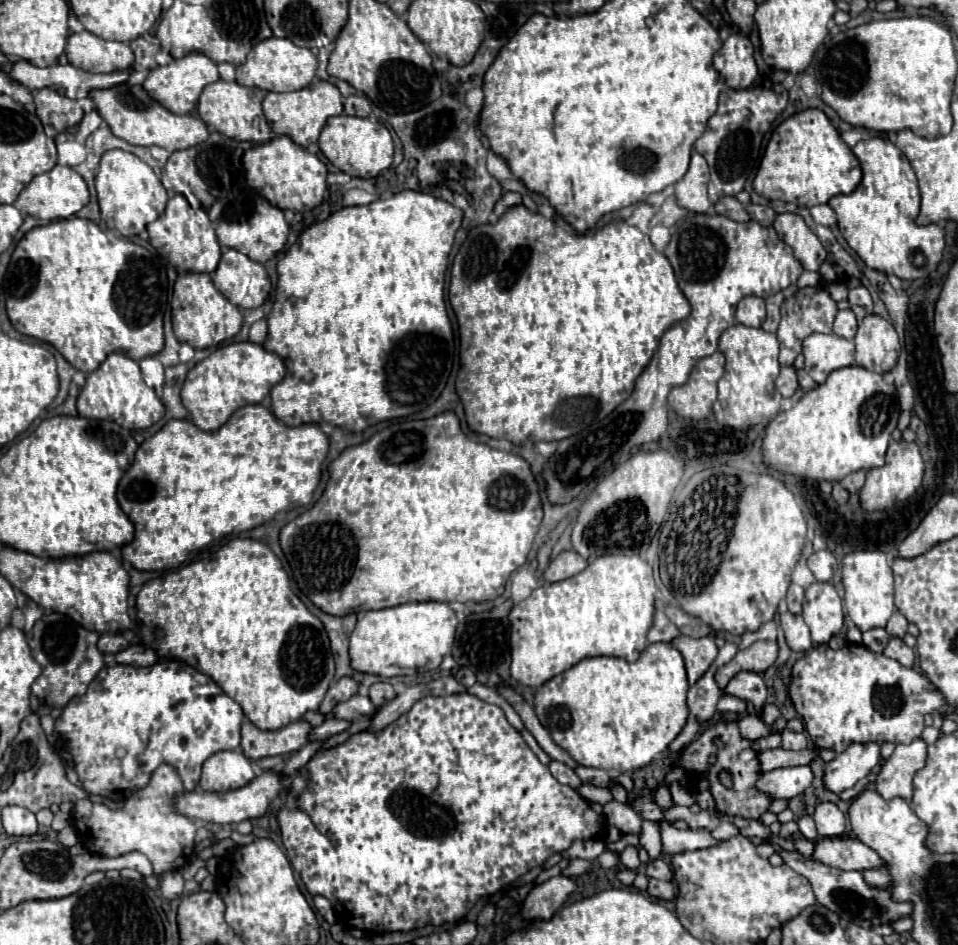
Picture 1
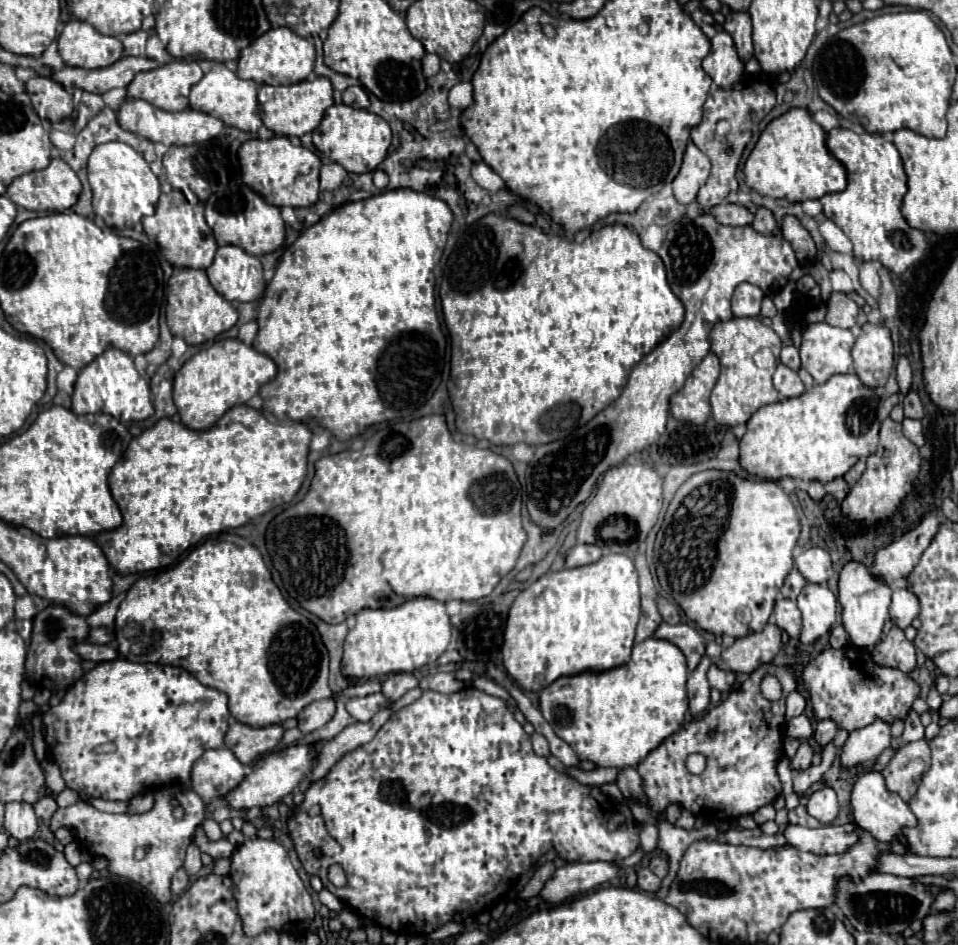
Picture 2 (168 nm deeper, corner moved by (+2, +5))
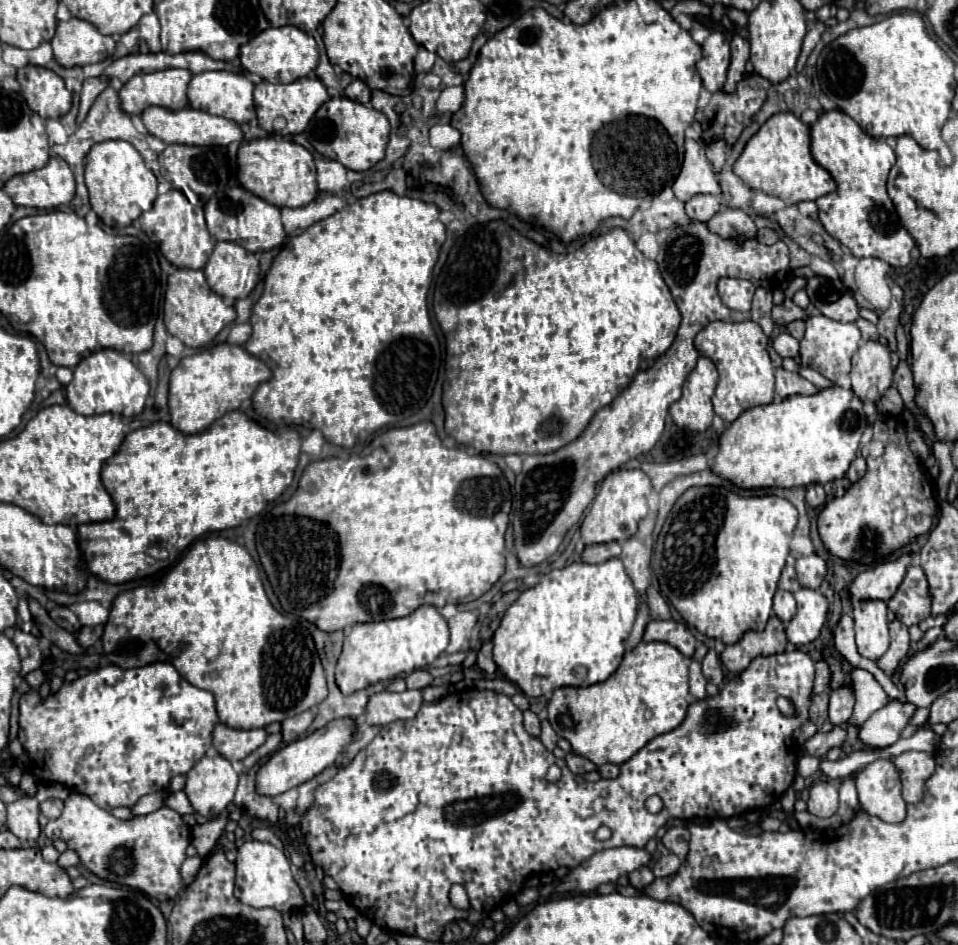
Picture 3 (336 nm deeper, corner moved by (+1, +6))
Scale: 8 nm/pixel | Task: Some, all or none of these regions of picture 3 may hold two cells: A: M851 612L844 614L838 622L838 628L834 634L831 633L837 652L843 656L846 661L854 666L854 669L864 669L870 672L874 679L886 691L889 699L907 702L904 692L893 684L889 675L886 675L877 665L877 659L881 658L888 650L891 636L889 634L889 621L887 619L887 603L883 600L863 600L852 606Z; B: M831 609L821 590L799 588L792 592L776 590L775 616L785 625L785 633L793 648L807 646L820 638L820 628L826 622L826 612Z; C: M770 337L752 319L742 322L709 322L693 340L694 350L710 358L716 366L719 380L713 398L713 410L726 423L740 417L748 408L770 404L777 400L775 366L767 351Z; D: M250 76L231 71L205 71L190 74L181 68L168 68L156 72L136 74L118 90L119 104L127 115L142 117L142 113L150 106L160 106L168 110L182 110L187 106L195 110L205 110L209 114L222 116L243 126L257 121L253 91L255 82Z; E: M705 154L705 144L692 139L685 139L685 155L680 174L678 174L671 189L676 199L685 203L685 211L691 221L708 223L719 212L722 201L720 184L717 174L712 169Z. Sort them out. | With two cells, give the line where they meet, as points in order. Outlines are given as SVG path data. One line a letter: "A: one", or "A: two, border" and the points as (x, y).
A: two, border (851, 611), (856, 650), (862, 656), (876, 661)
B: two, border (794, 596), (796, 610), (786, 625)
C: one
D: two, border (193, 74), (186, 86), (188, 105)
E: two, border (721, 198), (707, 193), (696, 193), (685, 203)

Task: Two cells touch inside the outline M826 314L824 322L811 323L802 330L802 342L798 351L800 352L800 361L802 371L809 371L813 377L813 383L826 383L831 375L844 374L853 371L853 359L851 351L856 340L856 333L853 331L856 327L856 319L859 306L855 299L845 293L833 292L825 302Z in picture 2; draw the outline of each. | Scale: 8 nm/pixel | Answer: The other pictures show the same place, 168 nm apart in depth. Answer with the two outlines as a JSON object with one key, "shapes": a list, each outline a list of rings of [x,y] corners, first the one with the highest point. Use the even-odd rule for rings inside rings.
{"shapes":[[[[833,292],[825,302],[825,306],[824,322],[832,327],[840,327],[840,329],[855,329],[860,308],[853,297],[845,293]]],[[[827,322],[811,323],[804,328],[802,332],[802,342],[798,351],[800,352],[800,361],[802,371],[809,371],[813,377],[813,383],[826,383],[831,375],[844,374],[853,371],[853,359],[851,351],[856,340],[856,333],[850,329],[840,329],[832,327]]]]}

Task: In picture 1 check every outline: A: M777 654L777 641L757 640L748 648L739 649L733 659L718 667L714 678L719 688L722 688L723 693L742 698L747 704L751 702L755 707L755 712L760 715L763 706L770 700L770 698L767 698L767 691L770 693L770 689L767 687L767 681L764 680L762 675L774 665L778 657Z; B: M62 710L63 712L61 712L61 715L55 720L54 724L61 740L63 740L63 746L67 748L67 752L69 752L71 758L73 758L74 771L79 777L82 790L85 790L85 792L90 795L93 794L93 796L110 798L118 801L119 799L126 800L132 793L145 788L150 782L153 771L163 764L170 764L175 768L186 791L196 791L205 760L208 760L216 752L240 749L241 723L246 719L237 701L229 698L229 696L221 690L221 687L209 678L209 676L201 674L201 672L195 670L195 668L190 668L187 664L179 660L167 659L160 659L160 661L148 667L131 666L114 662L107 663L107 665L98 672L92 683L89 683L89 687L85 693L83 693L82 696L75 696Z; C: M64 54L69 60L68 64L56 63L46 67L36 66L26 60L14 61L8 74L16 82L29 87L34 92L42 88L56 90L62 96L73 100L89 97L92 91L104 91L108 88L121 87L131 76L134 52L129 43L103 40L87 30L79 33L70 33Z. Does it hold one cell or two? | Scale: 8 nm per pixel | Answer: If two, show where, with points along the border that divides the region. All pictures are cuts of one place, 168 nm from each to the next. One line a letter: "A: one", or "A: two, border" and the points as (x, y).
A: two, border (761, 675), (754, 671), (739, 671), (722, 689)
B: one
C: two, border (68, 63), (85, 71), (94, 72), (109, 72), (126, 67), (130, 68)

